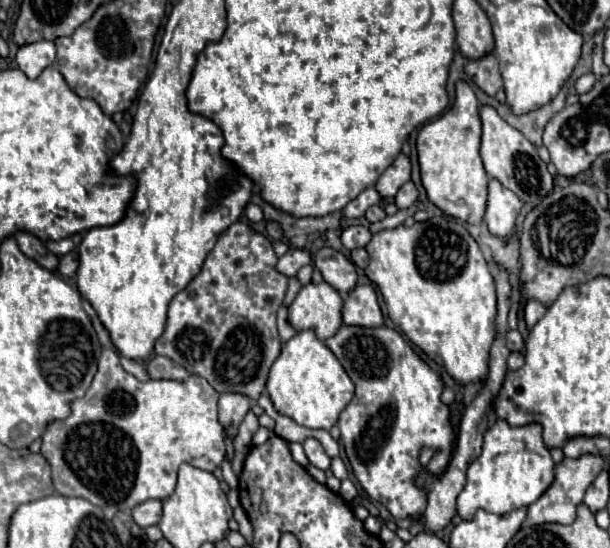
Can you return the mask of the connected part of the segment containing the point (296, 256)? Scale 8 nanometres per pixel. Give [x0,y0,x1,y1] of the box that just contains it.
[276,249,310,277]

